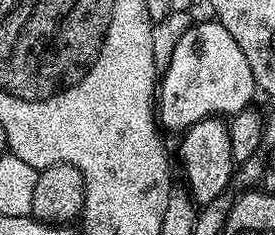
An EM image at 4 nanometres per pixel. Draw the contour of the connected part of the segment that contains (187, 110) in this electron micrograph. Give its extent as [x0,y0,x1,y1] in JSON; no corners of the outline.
[156,20,256,132]

